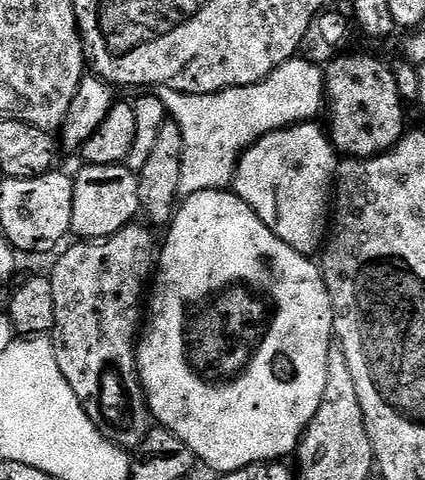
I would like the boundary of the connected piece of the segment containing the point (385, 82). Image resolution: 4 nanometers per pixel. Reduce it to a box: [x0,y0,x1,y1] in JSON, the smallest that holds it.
[324,55,406,159]

